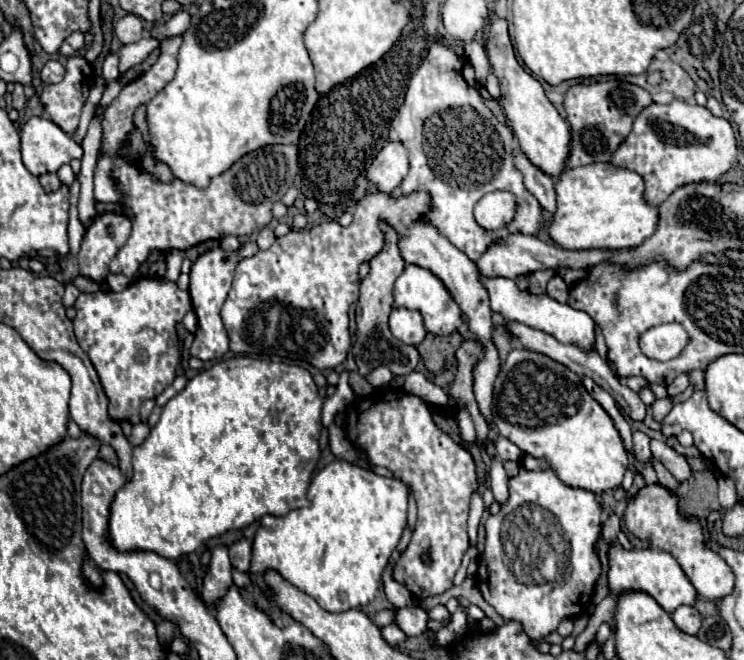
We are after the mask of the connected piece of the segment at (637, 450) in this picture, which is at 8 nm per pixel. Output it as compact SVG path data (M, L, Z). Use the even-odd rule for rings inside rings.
M634 432L634 448L632 448L632 454L636 460L640 462L646 462L652 458L652 452L650 452L650 438L644 434L644 432Z

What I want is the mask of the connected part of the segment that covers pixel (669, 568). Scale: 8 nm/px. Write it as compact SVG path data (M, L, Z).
M614 544L610 548L610 572L608 572L608 584L614 594L626 592L626 590L642 590L650 594L666 612L674 612L678 606L694 606L698 600L696 588L690 584L686 574L682 572L680 564L672 558L672 554L664 550L624 550L620 544Z

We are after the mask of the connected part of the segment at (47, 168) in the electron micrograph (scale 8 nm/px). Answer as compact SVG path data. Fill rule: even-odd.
M44 116L30 118L22 130L22 162L30 174L42 176L56 172L62 164L82 158L84 150L58 124Z

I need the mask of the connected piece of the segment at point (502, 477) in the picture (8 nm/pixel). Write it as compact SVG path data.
M492 458L492 466L490 466L490 488L494 492L494 500L504 506L508 500L508 476L504 470L502 460Z

